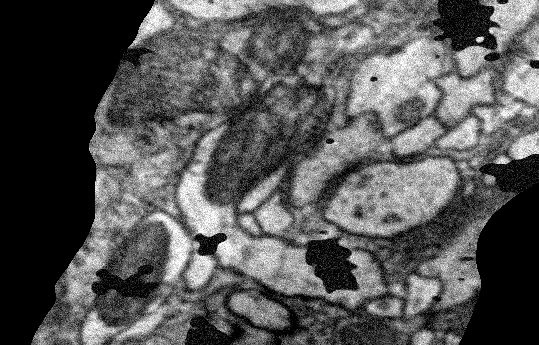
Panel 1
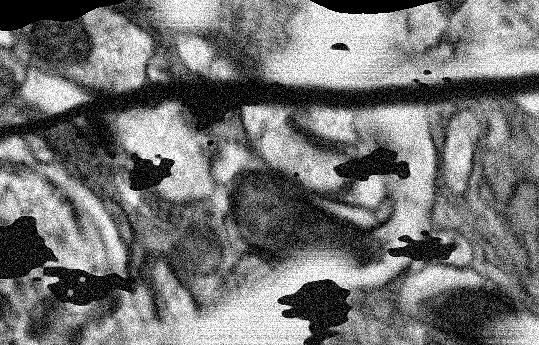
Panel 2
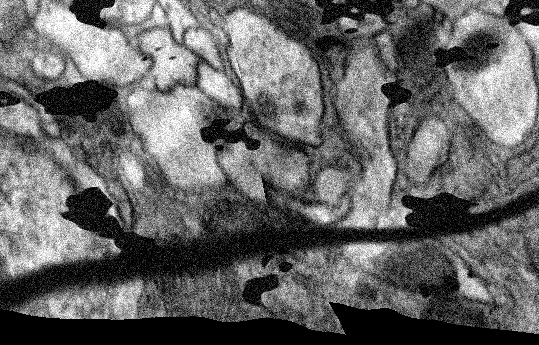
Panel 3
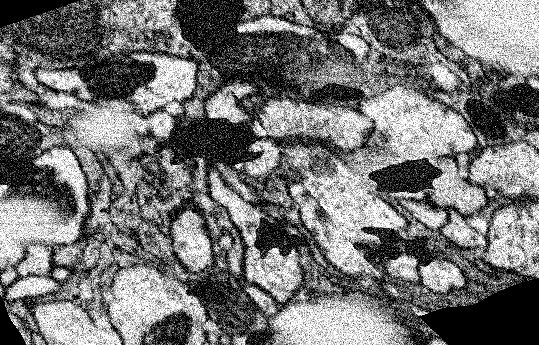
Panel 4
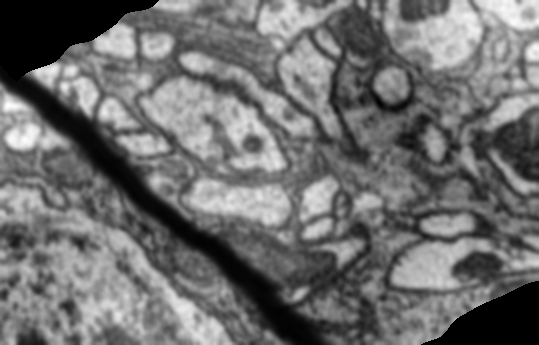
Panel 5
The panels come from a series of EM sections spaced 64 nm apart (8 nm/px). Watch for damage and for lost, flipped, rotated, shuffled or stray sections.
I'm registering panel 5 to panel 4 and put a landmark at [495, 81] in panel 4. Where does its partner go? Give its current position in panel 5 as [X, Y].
[97, 199]

